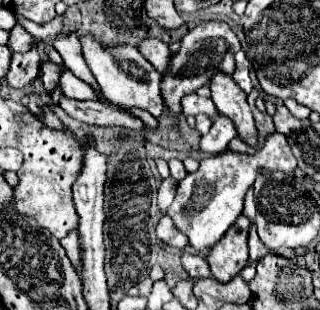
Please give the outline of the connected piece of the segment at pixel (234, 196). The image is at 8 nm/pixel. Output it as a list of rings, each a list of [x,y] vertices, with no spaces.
[[[271,134],[261,150],[255,154],[235,154],[231,150],[225,150],[219,156],[201,160],[201,166],[197,172],[187,174],[177,184],[177,194],[173,204],[169,206],[167,214],[171,216],[173,224],[187,236],[189,244],[195,248],[195,252],[203,252],[213,248],[223,234],[233,226],[233,222],[243,212],[243,198],[245,192],[253,186],[257,178],[257,168],[263,168],[265,172],[287,172],[291,174],[297,168],[297,160],[291,154],[291,148],[287,144],[287,138],[281,134]]]

